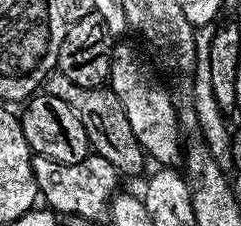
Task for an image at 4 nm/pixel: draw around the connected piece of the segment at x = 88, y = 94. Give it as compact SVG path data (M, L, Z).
M55 71L50 79L44 85L45 91L52 96L59 96L68 106L72 106L74 113L80 118L84 130L90 139L91 149L97 155L108 158L114 168L119 173L130 176L138 176L148 165L148 157L142 151L140 142L136 134L132 134L132 126L128 126L128 114L120 102L116 93L111 92L109 87L101 86L99 88L85 88L78 86L72 79L65 76L60 71Z

